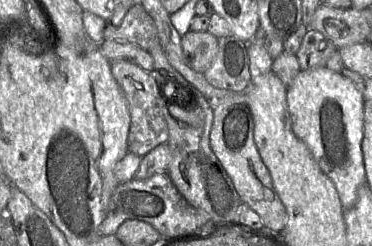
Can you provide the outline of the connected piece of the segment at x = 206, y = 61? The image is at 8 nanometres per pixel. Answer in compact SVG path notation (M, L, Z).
M189 31L182 36L181 44L188 64L203 74L211 67L219 49L219 39L208 31Z

